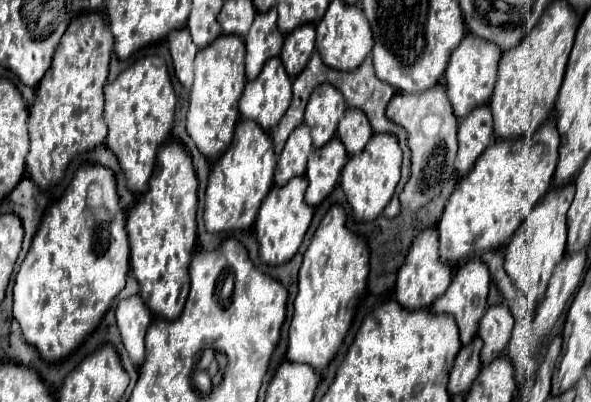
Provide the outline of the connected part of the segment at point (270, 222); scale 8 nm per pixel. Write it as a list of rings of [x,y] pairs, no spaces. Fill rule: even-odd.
[[[293,177],[283,187],[273,187],[269,195],[265,197],[257,221],[255,221],[255,237],[259,243],[259,257],[269,265],[281,265],[293,259],[293,255],[299,251],[303,237],[311,225],[313,219],[313,207],[309,207],[303,201],[307,183],[305,177]]]

